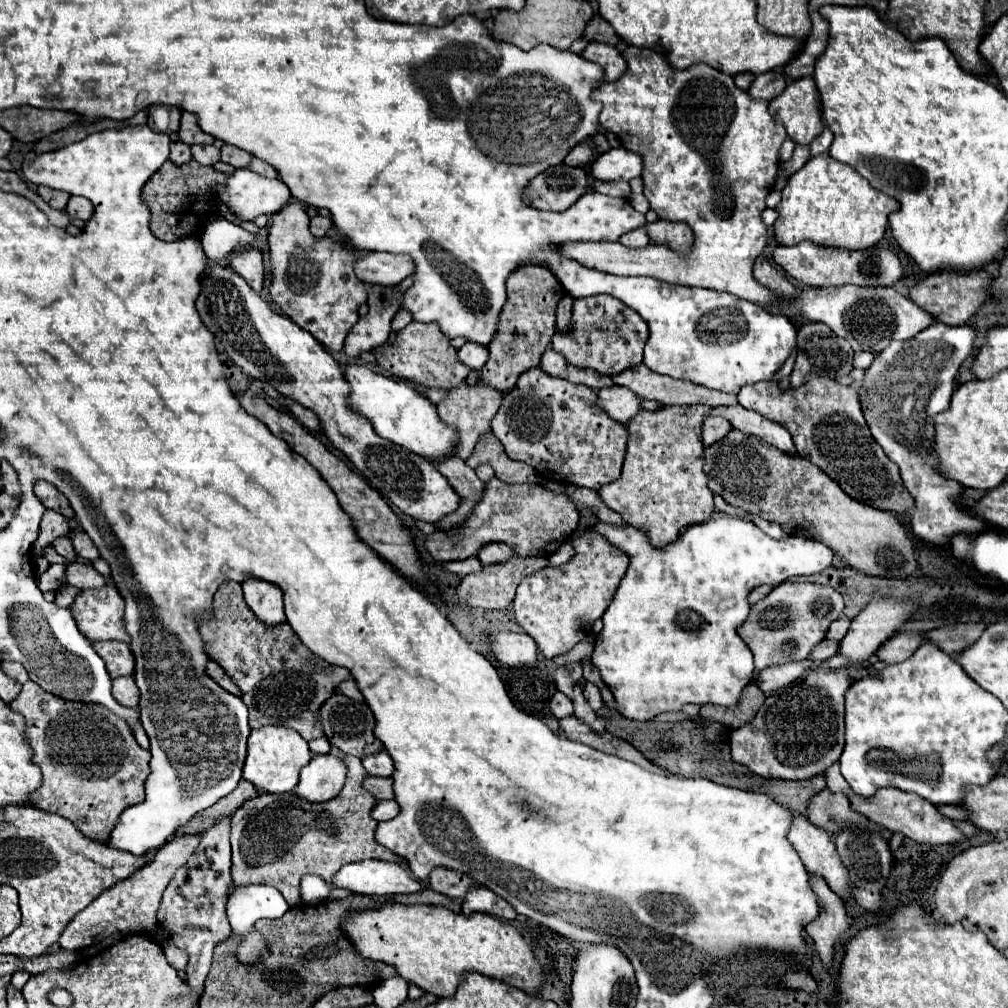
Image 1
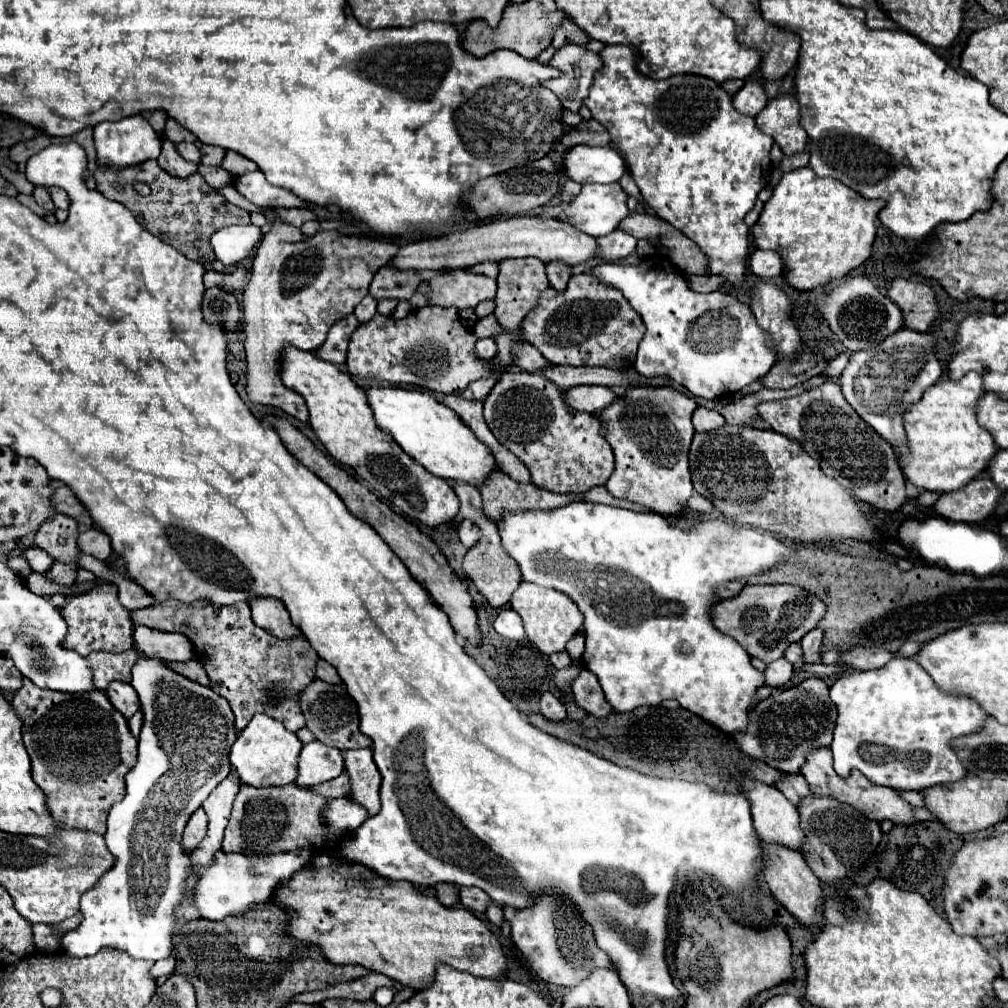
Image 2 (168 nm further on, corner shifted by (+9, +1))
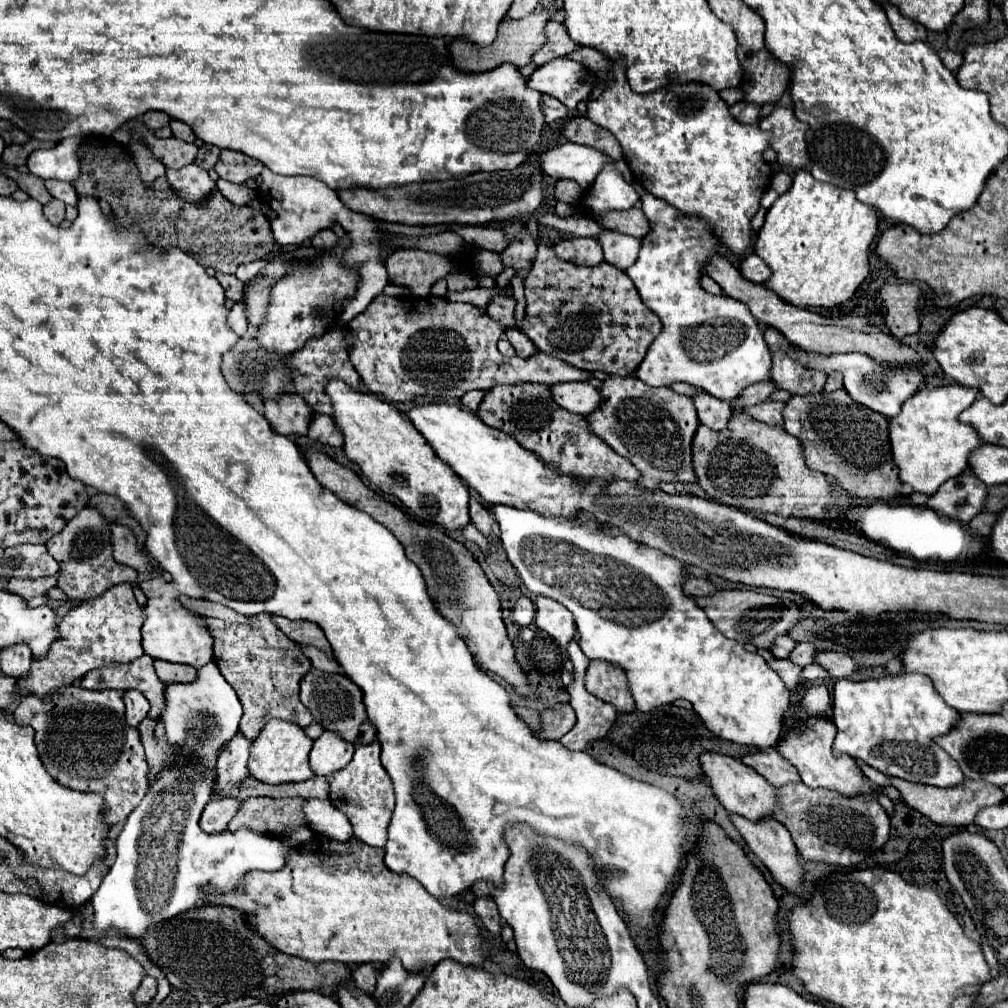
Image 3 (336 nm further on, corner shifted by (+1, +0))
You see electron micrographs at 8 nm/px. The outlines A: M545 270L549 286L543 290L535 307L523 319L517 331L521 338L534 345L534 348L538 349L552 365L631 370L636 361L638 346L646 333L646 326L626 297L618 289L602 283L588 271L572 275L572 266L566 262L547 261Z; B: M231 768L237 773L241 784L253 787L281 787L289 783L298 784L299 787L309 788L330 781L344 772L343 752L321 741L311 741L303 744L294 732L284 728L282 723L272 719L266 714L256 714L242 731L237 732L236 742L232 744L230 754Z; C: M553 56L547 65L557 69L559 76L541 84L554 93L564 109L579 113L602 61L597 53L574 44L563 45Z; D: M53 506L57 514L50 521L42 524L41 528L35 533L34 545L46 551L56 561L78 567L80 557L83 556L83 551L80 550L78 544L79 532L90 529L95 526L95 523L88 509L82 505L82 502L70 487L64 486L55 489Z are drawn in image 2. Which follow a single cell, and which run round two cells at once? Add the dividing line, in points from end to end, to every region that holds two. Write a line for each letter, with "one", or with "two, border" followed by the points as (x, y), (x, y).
A: two, border (572, 275), (567, 280), (565, 287), (560, 291), (549, 286)
B: two, border (303, 744), (298, 755), (295, 782)
C: one
D: two, border (57, 513), (62, 512), (73, 516), (80, 530)

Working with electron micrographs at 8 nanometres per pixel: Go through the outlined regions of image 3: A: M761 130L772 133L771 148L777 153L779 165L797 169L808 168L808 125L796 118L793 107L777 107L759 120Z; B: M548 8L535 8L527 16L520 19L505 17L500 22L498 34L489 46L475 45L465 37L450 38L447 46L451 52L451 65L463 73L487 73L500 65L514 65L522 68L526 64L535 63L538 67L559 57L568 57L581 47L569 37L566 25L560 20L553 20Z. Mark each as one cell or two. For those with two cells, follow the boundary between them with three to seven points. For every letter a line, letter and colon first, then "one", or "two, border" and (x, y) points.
A: one
B: two, border (551, 19), (544, 29), (547, 40), (531, 58), (531, 61)

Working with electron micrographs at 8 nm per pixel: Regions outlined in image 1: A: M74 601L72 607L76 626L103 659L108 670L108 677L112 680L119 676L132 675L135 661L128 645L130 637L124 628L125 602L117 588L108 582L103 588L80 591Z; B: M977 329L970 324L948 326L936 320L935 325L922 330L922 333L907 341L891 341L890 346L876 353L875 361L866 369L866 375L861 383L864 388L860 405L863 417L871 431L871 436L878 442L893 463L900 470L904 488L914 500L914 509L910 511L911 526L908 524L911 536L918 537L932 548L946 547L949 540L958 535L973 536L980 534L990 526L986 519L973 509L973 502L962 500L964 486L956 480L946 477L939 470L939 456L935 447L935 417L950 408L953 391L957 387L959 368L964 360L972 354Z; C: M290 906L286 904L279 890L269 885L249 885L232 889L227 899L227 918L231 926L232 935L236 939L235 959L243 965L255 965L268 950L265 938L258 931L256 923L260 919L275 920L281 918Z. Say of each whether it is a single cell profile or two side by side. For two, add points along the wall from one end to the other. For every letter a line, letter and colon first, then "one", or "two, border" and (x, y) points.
A: two, border (90, 641), (116, 639), (127, 643)
B: one
C: one

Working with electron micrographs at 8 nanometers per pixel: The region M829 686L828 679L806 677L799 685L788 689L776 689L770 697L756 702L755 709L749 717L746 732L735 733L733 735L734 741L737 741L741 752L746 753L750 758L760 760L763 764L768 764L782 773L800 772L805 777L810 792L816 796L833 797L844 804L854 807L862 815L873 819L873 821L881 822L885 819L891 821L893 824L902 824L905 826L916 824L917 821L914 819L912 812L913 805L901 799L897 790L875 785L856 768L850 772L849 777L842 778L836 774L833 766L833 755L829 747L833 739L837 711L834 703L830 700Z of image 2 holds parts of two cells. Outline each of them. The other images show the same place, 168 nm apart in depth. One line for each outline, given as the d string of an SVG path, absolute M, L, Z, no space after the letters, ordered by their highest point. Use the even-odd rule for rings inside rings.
M806 677L799 685L776 689L770 697L756 702L746 732L733 735L741 752L782 773L799 773L806 754L832 743L837 711L830 700L829 686L828 679Z
M817 747L814 751L806 754L806 762L802 764L799 772L805 777L812 794L822 797L833 797L844 804L854 807L862 815L873 819L873 821L881 822L885 819L893 824L905 826L916 824L917 822L912 812L913 805L901 799L897 790L875 785L856 768L850 772L849 777L842 778L836 774L833 766L833 755L829 747Z

